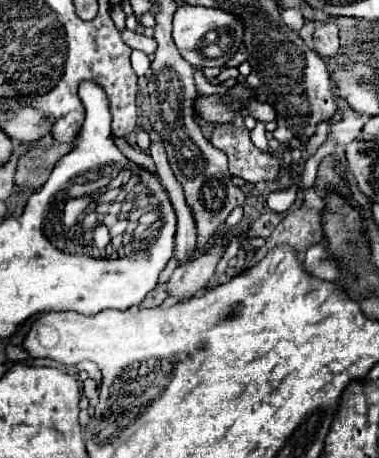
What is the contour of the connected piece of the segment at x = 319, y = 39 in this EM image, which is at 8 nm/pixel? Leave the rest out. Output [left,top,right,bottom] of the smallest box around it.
[313,23,339,57]

